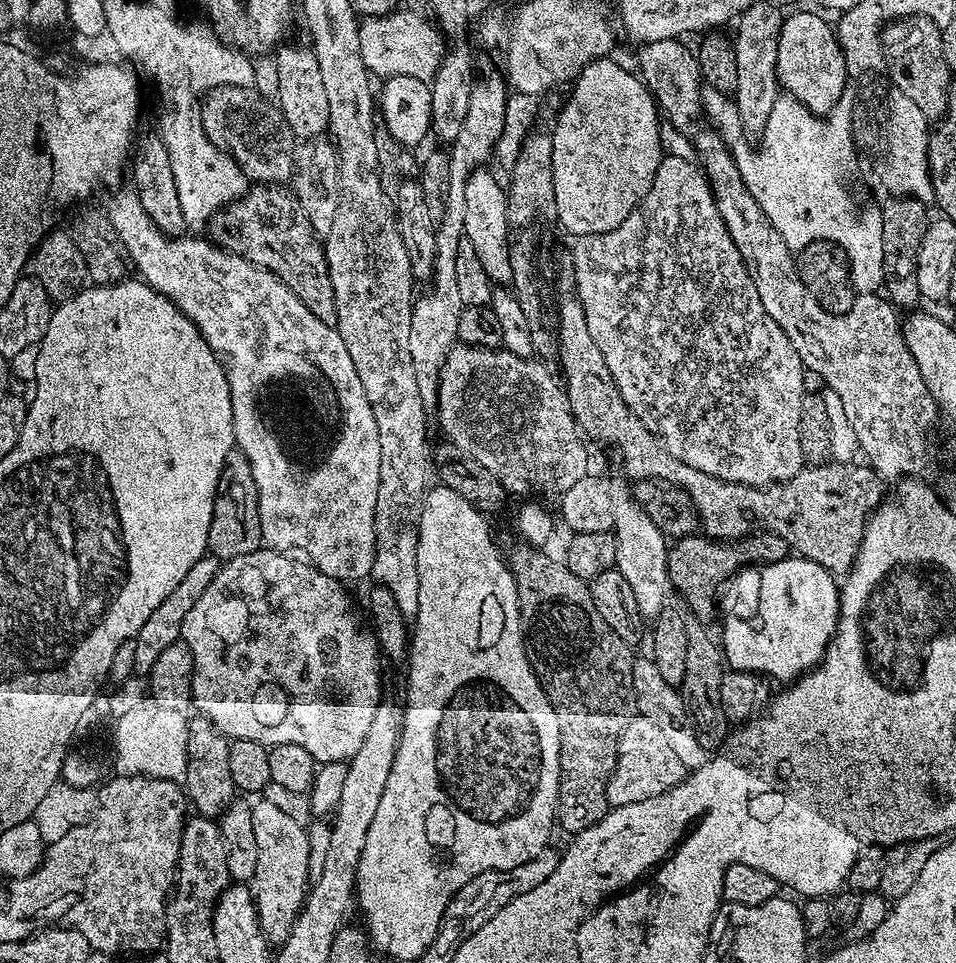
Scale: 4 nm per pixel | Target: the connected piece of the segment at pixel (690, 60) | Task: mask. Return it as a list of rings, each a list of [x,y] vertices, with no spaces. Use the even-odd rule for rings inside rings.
[[[679,39],[650,42],[639,51],[638,72],[647,84],[652,99],[656,101],[666,120],[668,115],[667,123],[671,127],[688,130],[702,116],[702,77],[697,53],[692,48],[688,49]]]

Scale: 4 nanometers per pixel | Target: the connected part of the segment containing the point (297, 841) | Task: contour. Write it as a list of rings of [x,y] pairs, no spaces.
[[[263,798],[252,804],[254,838],[258,842],[258,866],[254,881],[256,913],[260,919],[260,929],[264,931],[269,945],[279,946],[288,939],[293,922],[310,887],[308,863],[310,862],[310,842],[307,827],[287,816],[278,806]]]

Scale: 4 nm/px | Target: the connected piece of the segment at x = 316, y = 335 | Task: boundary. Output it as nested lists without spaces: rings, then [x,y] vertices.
[[[125,186],[121,192],[116,192],[112,196],[112,201],[106,205],[106,213],[110,222],[113,223],[114,229],[118,232],[118,238],[125,248],[131,267],[140,271],[137,272],[142,277],[144,283],[149,284],[153,290],[160,292],[170,302],[174,302],[174,306],[178,306],[178,310],[182,310],[182,314],[186,314],[186,318],[190,318],[190,322],[194,322],[194,326],[206,338],[206,342],[210,346],[210,350],[214,350],[214,354],[220,359],[224,365],[224,372],[228,376],[228,385],[230,386],[230,394],[232,395],[232,409],[234,410],[234,438],[236,439],[235,447],[238,449],[239,455],[248,459],[250,470],[254,474],[254,482],[258,490],[258,514],[260,515],[260,539],[267,547],[275,548],[276,551],[285,554],[295,553],[297,548],[300,553],[306,557],[307,563],[313,564],[319,572],[326,574],[330,578],[341,582],[349,582],[348,580],[360,580],[371,577],[372,567],[374,566],[374,552],[376,550],[376,535],[374,534],[374,506],[378,502],[378,478],[380,477],[380,463],[382,462],[382,446],[378,446],[378,422],[374,422],[374,410],[370,410],[370,402],[366,398],[366,390],[362,390],[362,378],[358,378],[358,370],[354,370],[354,361],[350,358],[350,350],[346,350],[346,342],[342,342],[342,338],[338,334],[335,326],[322,322],[322,318],[318,318],[314,314],[310,314],[308,307],[301,302],[298,297],[293,294],[273,272],[268,272],[265,268],[258,267],[248,260],[242,259],[240,256],[234,256],[231,252],[217,246],[211,239],[199,240],[200,236],[196,234],[185,234],[183,236],[167,236],[162,234],[162,230],[158,230],[158,226],[154,226],[154,222],[150,222],[150,214],[146,214],[146,210],[142,210],[142,202],[138,202],[135,191],[131,187]]]

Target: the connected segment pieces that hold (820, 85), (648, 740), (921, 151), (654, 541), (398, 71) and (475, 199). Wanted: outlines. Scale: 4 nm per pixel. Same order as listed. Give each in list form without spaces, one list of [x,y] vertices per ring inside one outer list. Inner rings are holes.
[[[796,12],[785,15],[782,34],[778,38],[778,70],[776,74],[780,79],[781,89],[787,95],[792,96],[802,106],[806,106],[811,112],[817,114],[827,114],[841,103],[844,93],[844,85],[850,80],[850,60],[844,57],[844,52],[840,49],[840,40],[837,29],[827,24],[821,13],[816,12]]]
[[[637,714],[618,738],[616,765],[610,774],[610,782],[606,782],[606,798],[611,807],[630,806],[630,802],[642,802],[678,786],[685,775],[686,769],[663,730],[650,722],[650,718]]]
[[[902,90],[892,92],[892,112],[888,112],[888,168],[884,168],[884,180],[879,187],[888,191],[889,197],[913,196],[925,202],[933,199],[932,175],[928,169],[928,138],[930,121],[918,110]]]
[[[639,499],[612,500],[612,513],[616,533],[616,568],[626,578],[638,602],[638,610],[645,621],[655,621],[656,616],[662,614],[664,608],[669,607],[668,595],[673,595],[670,574],[668,573],[669,541],[665,534],[650,520],[649,514],[640,504]]]
[[[393,10],[385,16],[370,16],[359,21],[362,62],[373,77],[405,76],[431,81],[444,61],[446,37],[431,19],[409,10]]]
[[[487,167],[476,168],[467,180],[465,191],[464,234],[470,238],[486,274],[493,285],[509,285],[513,278],[513,267],[510,266],[509,246],[511,229],[508,227],[508,200],[505,187],[496,180]]]

